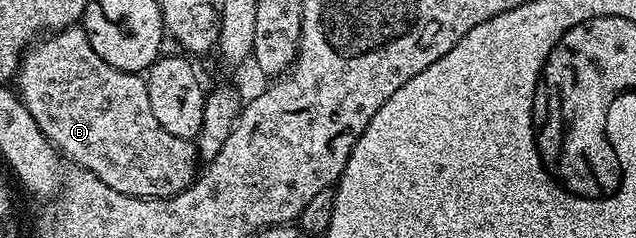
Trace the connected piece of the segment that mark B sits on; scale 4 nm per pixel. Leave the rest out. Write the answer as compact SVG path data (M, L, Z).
M82 25L66 26L64 30L48 33L28 46L23 51L23 57L19 59L18 82L17 93L20 100L25 104L29 116L33 116L33 120L37 120L37 128L41 128L41 132L50 140L51 145L59 151L64 159L72 158L78 169L93 172L93 176L97 176L97 180L109 184L109 188L115 189L116 192L121 192L125 196L137 196L138 198L171 198L174 194L180 194L195 181L197 177L195 165L200 165L201 162L196 143L192 139L182 138L167 132L161 124L155 122L152 105L149 104L149 88L147 87L146 77L143 74L134 74L133 72L121 72L117 68L113 68L113 64L105 64L105 60L101 60L101 56L97 56L97 52L93 52L93 48L89 44L89 36L83 30Z

